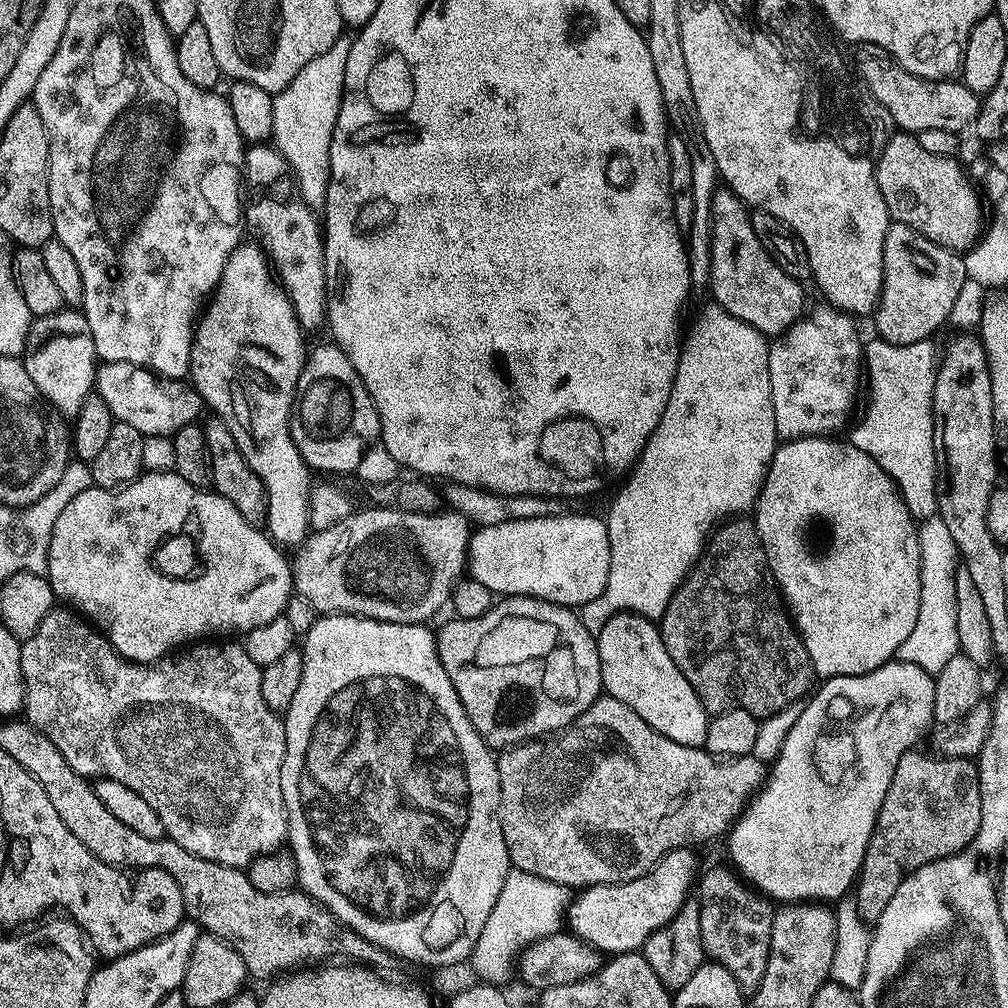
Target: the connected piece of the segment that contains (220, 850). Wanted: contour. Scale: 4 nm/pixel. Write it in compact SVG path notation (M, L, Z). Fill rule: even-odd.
M64 606L53 607L52 611L46 614L46 618L42 618L36 633L20 645L24 679L22 712L29 724L46 734L46 738L50 738L54 746L58 746L62 758L66 758L66 762L78 775L117 780L122 782L122 786L130 786L130 790L142 794L142 798L150 802L154 814L162 818L165 837L178 842L182 850L190 850L190 854L206 858L210 862L218 862L222 866L244 870L257 856L279 849L288 839L288 815L286 802L282 798L282 762L286 758L286 730L283 719L277 712L270 710L270 706L266 706L266 701L262 699L260 668L254 658L246 654L243 643L220 643L224 642L196 642L187 650L177 651L163 660L141 664L135 660L127 660L108 641L107 636L93 627L85 617Z

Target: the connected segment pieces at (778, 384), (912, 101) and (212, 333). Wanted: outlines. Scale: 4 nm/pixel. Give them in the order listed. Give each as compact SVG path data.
M823 307L801 315L768 345L774 422L777 437L784 442L801 440L807 436L831 437L839 433L836 431L847 422L856 404L856 395L862 392L862 339L856 329L857 321L838 308Z
M861 44L855 52L860 63L858 76L867 95L890 110L890 118L897 129L913 134L922 130L950 130L960 134L980 113L981 97L971 92L959 79L923 80L900 67L890 53L873 44Z
M242 242L230 254L220 281L216 284L214 295L207 301L206 307L201 311L196 327L192 333L192 362L188 366L188 376L192 387L196 388L198 394L204 400L205 405L209 409L213 408L217 412L219 419L227 423L230 434L234 434L234 442L238 449L246 458L246 462L254 474L258 474L258 478L262 478L264 489L268 491L268 519L266 528L272 531L272 536L280 544L292 544L291 546L299 546L303 544L304 537L309 535L310 525L308 522L308 493L310 491L310 483L308 484L308 475L310 469L308 463L300 456L298 446L294 446L294 438L292 437L292 425L290 417L294 411L294 401L297 399L298 393L296 387L300 381L300 372L304 369L306 359L306 347L304 348L304 336L296 311L292 305L292 300L288 297L288 293L284 290L284 285L274 275L274 268L270 263L268 256L263 247L259 243L248 244Z

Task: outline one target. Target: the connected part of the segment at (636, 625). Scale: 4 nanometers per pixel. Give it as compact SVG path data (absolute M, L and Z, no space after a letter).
M620 612L619 615L612 616L606 622L606 626L602 626L602 630L596 636L596 645L600 659L600 682L607 695L630 706L630 710L634 710L634 714L638 714L638 718L642 718L646 726L658 730L658 734L679 744L703 745L710 719L708 711L702 706L698 694L694 694L694 686L686 682L682 670L674 666L674 658L666 654L659 627L653 621L644 616L635 616L632 612Z

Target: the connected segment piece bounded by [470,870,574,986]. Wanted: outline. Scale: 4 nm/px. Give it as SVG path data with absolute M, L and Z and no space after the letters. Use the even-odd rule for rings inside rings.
M509 871L506 882L502 882L502 894L498 894L498 902L494 902L494 910L490 910L490 918L486 918L486 926L482 926L482 934L470 957L470 965L472 964L473 970L480 975L477 977L483 983L504 986L504 983L514 976L514 969L525 948L530 947L535 940L540 940L543 936L561 931L568 914L568 907L573 899L573 893L564 884L550 882L546 878L538 878L534 874Z

